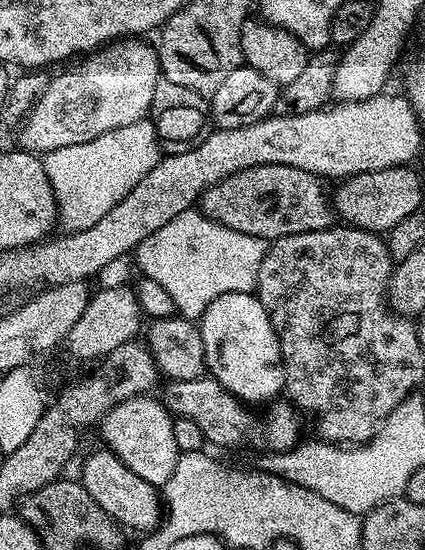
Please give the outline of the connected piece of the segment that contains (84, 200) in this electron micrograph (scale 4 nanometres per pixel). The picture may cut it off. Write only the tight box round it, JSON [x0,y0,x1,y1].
[44,120,163,232]

